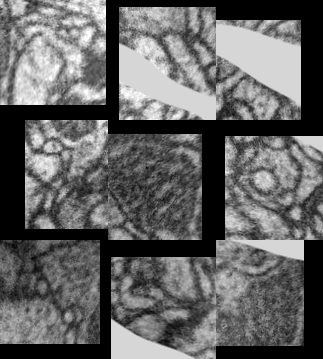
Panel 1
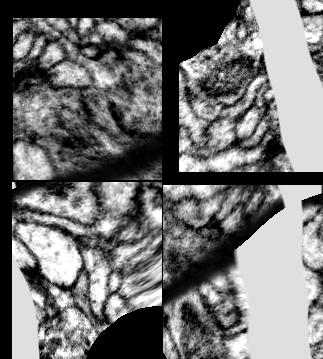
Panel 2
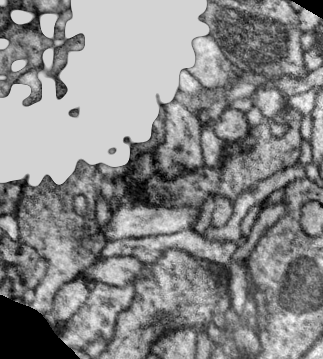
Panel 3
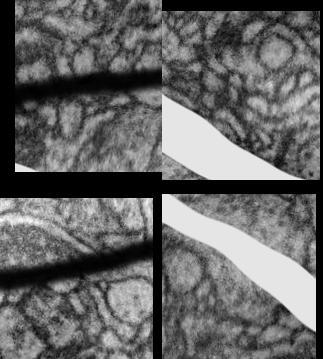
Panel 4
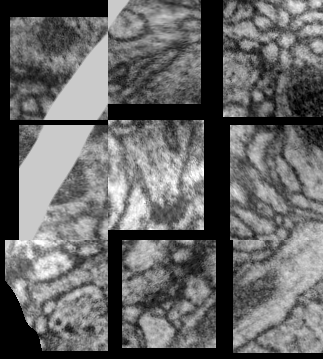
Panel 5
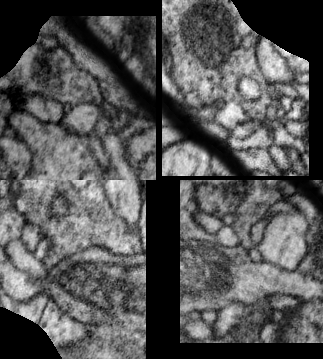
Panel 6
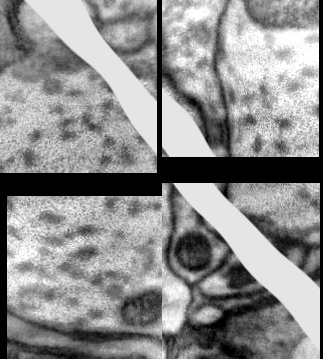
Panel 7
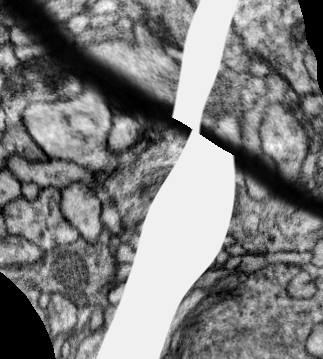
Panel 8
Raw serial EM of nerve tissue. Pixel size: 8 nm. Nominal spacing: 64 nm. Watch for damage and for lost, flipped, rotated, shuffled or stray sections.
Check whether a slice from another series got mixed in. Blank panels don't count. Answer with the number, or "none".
7

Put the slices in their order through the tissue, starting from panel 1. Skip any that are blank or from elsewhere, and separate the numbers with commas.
1, 4, 6, 3, 5, 8, 2

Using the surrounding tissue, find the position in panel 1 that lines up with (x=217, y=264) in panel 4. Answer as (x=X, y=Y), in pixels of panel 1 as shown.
(x=18, y=295)

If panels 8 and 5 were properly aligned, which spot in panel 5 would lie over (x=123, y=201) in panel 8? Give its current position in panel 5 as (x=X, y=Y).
(x=127, y=174)

